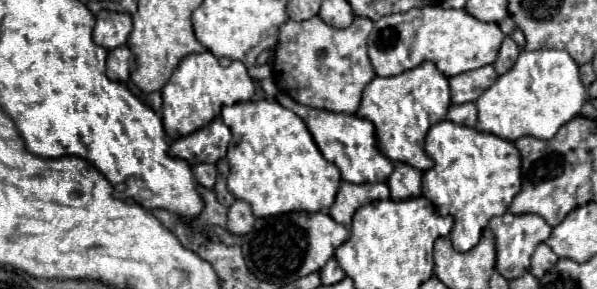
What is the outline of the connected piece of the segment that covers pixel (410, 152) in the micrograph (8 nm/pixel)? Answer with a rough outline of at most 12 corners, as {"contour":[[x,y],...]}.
{"contour":[[432,64],[376,76],[356,116],[392,162],[430,170],[430,126],[450,108]]}

